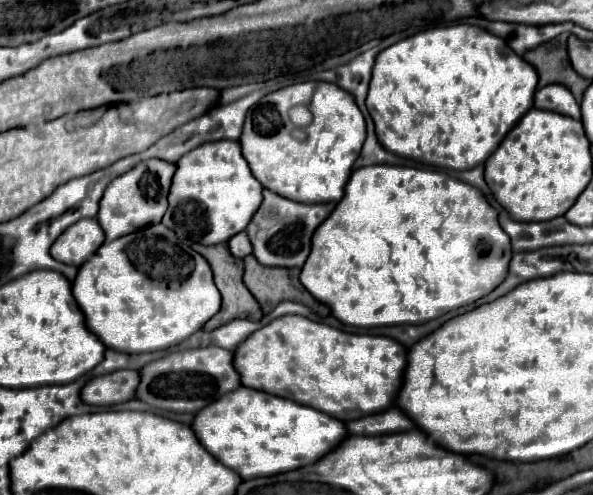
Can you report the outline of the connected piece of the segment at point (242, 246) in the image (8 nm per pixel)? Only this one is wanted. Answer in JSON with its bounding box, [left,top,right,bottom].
[228,232,252,258]

